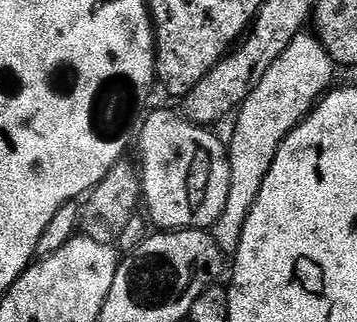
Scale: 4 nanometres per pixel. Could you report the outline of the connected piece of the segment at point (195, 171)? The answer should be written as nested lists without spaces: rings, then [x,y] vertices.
[[[155,110],[144,117],[137,131],[137,150],[143,157],[141,177],[143,180],[143,202],[146,217],[152,227],[160,231],[168,230],[207,230],[225,212],[225,202],[229,200],[229,172],[231,161],[227,158],[227,146],[211,134],[210,129],[188,122],[182,113],[171,110]]]

